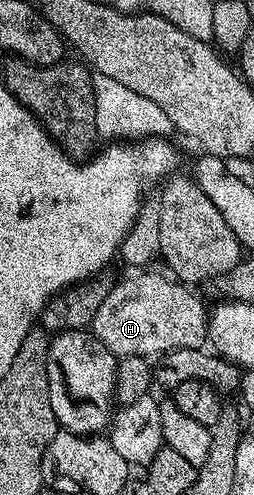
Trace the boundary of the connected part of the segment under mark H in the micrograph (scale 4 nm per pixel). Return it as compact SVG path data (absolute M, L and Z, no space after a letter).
M132 273L129 279L109 286L102 305L98 305L98 313L92 319L90 330L106 349L110 349L117 357L126 355L143 355L145 357L159 357L170 349L183 347L200 347L206 339L206 307L195 295L195 290L175 278L164 275L144 275L148 273Z

